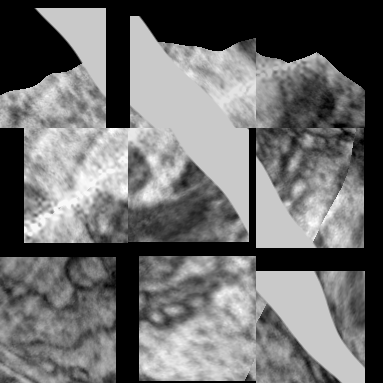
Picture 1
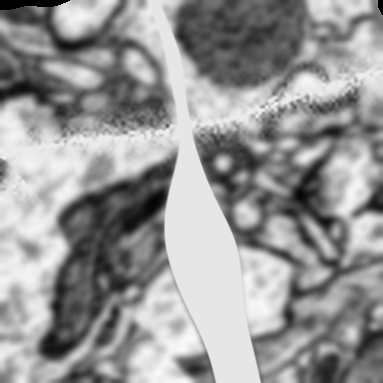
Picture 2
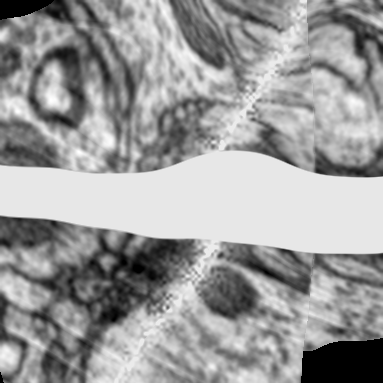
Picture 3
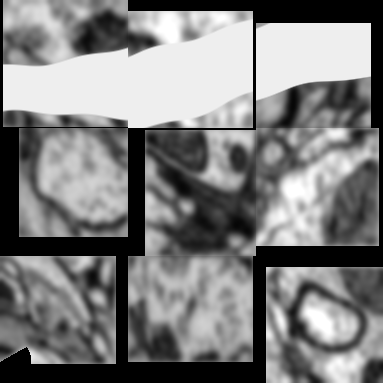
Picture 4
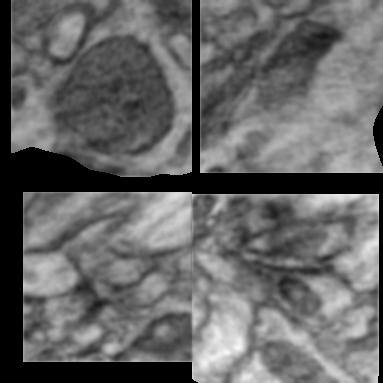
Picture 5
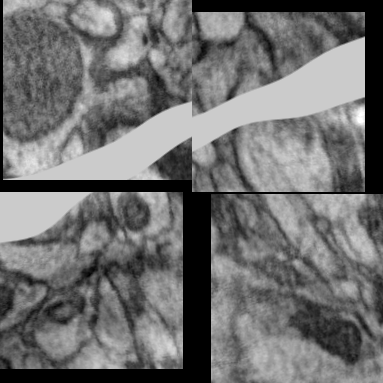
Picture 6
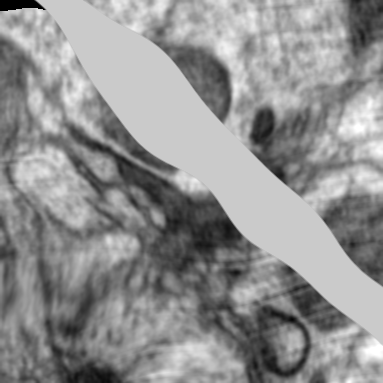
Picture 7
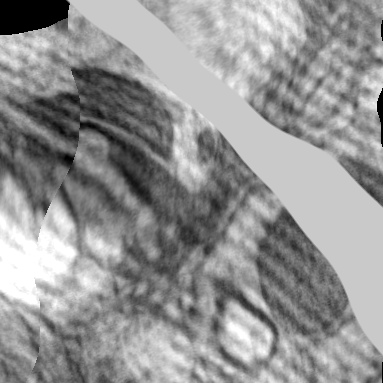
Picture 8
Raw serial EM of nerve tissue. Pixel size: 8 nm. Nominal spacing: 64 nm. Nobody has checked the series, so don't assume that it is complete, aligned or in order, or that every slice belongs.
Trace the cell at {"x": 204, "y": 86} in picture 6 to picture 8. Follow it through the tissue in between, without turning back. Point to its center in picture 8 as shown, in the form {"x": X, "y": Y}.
{"x": 60, "y": 307}

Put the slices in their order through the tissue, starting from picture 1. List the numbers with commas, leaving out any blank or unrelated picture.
1, 3, 7, 4, 8, 2, 5, 6

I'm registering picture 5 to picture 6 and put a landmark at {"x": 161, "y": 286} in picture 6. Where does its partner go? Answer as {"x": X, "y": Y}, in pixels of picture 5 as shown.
{"x": 276, "y": 158}

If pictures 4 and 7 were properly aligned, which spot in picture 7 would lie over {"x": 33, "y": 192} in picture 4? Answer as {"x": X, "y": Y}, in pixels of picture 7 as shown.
{"x": 10, "y": 194}

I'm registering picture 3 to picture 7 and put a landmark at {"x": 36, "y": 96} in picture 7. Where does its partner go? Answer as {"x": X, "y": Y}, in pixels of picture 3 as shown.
{"x": 370, "y": 273}

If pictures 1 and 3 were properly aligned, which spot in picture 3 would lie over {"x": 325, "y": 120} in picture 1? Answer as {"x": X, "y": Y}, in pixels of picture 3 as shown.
{"x": 54, "y": 325}

